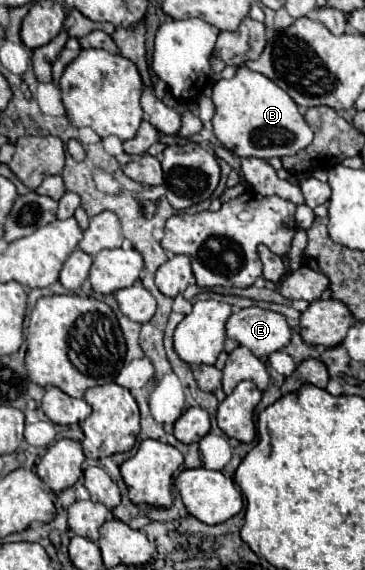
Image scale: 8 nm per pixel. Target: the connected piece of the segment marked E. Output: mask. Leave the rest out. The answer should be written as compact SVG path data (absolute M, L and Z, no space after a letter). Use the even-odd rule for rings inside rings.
M258 306L236 310L226 322L228 338L246 346L254 356L268 358L290 342L290 326L286 316Z

